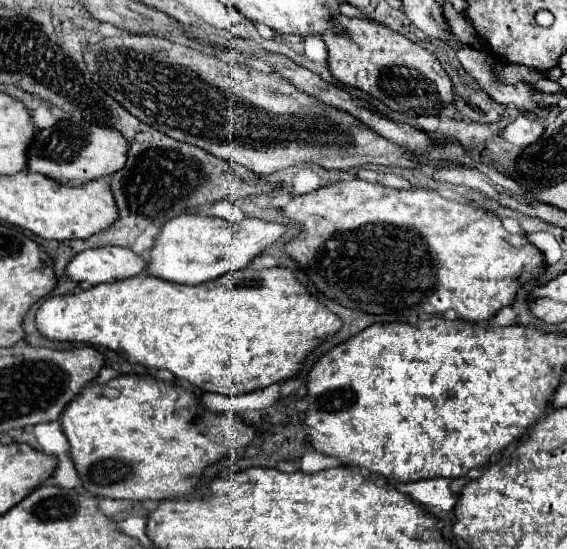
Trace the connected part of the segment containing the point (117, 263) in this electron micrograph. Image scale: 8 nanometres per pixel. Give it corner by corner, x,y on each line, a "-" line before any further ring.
102,246
76,254
66,266
66,276
74,282
88,282
94,286
136,276
144,268
146,262
132,250
120,246

